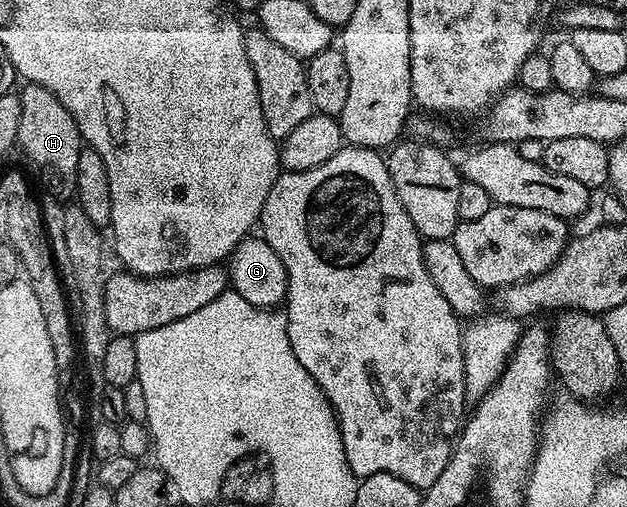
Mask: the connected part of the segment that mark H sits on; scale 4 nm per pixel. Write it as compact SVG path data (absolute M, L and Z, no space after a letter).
M27 82L18 89L21 102L21 122L19 123L18 147L39 167L43 180L59 196L75 196L77 182L77 158L84 150L82 136L73 122L73 114L61 106L61 102L45 86Z

